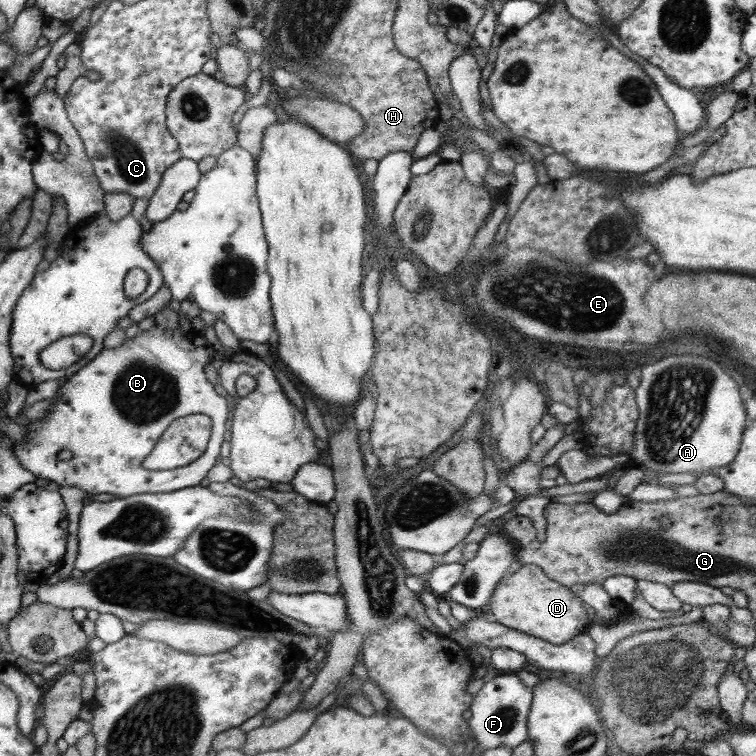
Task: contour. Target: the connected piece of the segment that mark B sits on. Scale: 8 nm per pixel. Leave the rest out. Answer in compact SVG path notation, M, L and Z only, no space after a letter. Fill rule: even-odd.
M154 326L148 331L140 330L139 333L132 337L126 338L124 343L120 347L102 349L87 365L84 365L80 370L77 370L73 375L65 378L59 386L57 394L54 397L54 402L50 410L44 414L44 418L40 422L25 421L28 426L28 432L25 434L25 439L21 441L13 441L13 453L15 457L20 461L20 464L26 469L30 470L37 478L45 478L46 480L52 480L56 482L60 487L62 486L76 486L81 488L84 492L87 492L88 496L95 494L115 494L119 498L132 496L133 494L140 493L162 493L172 492L173 490L180 490L191 486L200 485L200 481L207 477L208 471L219 461L220 458L220 446L223 442L223 434L228 429L227 420L228 412L230 408L226 405L226 398L222 397L214 389L214 385L206 379L206 373L204 373L204 367L208 362L212 360L213 350L208 345L208 341L204 335L196 333L195 329L191 329L187 333L182 333L180 328L176 330L166 330L160 326ZM192 414L206 414L212 420L211 424L211 437L209 438L206 450L204 454L199 456L194 462L190 462L186 466L180 466L174 470L148 470L141 464L143 460L153 451L154 445L158 442L158 439L162 436L162 433L168 429L168 426L177 418L186 417ZM61 450L70 450L72 457L69 460L60 460L57 458L57 454Z

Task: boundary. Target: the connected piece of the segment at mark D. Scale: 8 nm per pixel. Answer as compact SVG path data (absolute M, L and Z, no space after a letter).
M524 564L506 583L498 585L490 600L490 612L496 622L554 645L562 645L586 632L592 622L590 609L570 588L558 584L535 564Z

